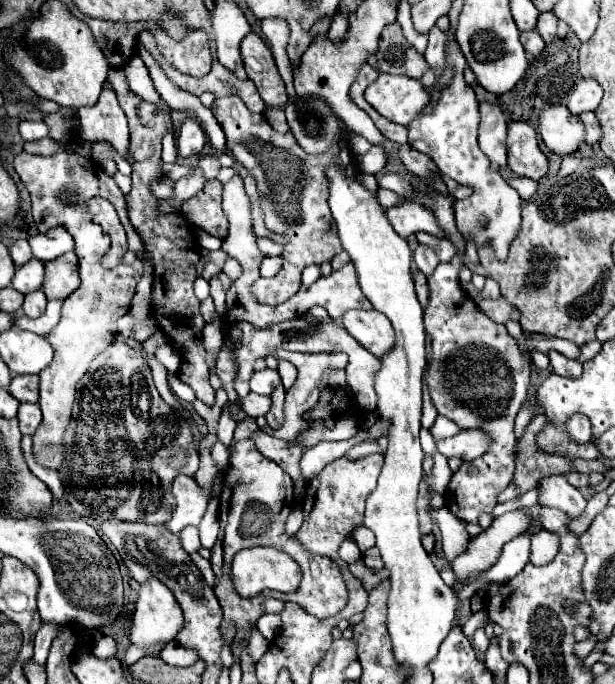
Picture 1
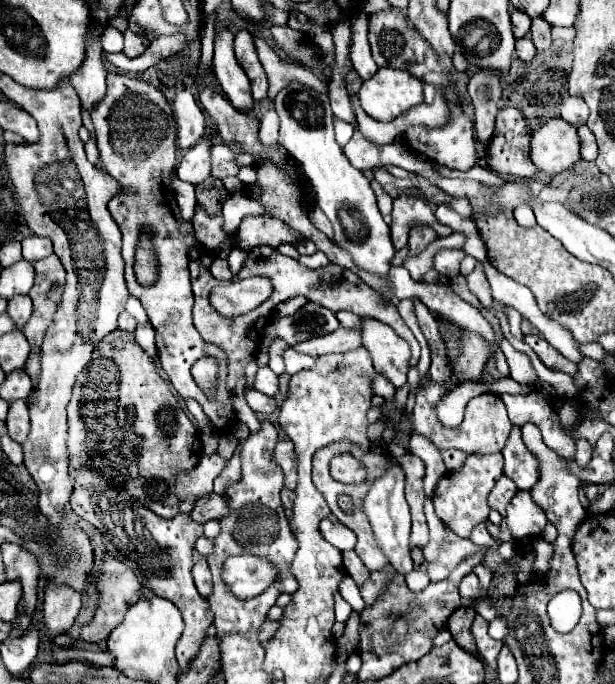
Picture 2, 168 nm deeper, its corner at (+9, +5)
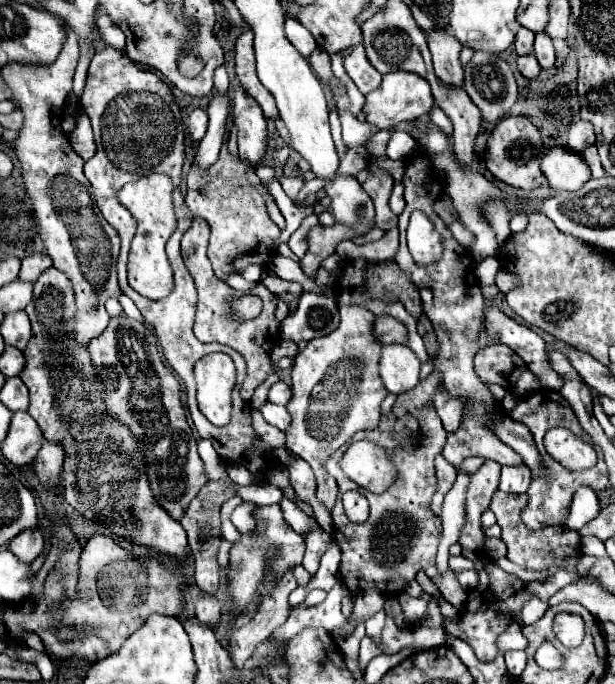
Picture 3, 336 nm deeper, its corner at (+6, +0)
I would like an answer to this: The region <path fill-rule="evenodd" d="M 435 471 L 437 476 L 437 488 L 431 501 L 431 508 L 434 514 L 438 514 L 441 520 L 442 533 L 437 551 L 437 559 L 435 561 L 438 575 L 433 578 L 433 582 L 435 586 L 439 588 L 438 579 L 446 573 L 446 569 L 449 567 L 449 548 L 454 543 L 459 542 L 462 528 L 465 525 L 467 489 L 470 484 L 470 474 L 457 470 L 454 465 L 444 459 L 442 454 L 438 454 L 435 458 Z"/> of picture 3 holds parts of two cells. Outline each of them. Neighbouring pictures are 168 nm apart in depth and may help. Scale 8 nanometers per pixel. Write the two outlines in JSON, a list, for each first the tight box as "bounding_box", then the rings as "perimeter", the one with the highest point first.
[{"bounding_box":[431,454,457,516],"perimeter":[[[438,454],[435,458],[435,471],[437,476],[437,488],[431,501],[431,508],[434,514],[440,516],[442,514],[444,497],[456,482],[457,468],[446,461],[442,454]]]},{"bounding_box":[433,470,470,588],"perimeter":[[[457,470],[456,482],[448,490],[442,504],[442,514],[439,516],[442,524],[441,540],[435,561],[438,575],[433,578],[435,586],[439,588],[438,579],[448,569],[449,548],[459,542],[462,528],[465,525],[467,489],[470,484],[470,474]]]}]

